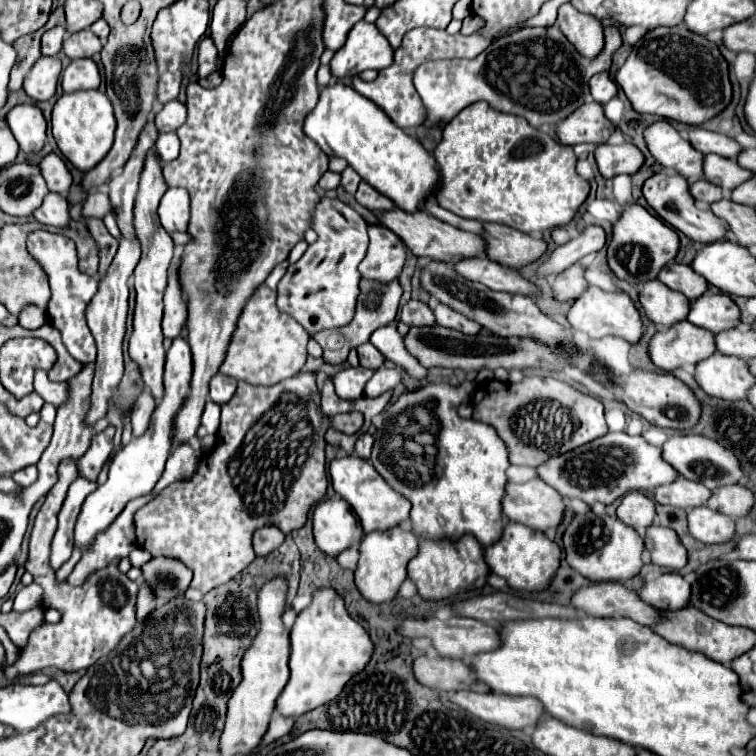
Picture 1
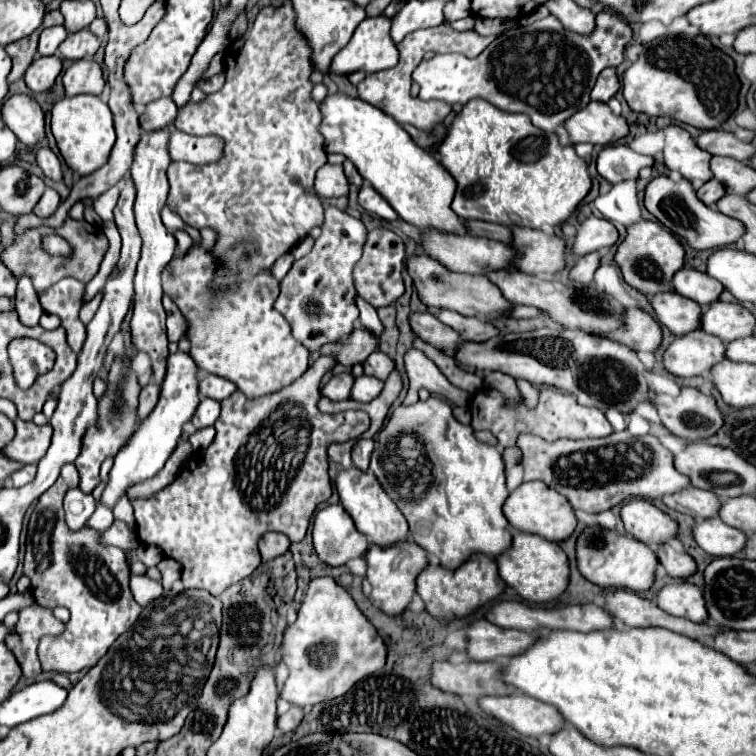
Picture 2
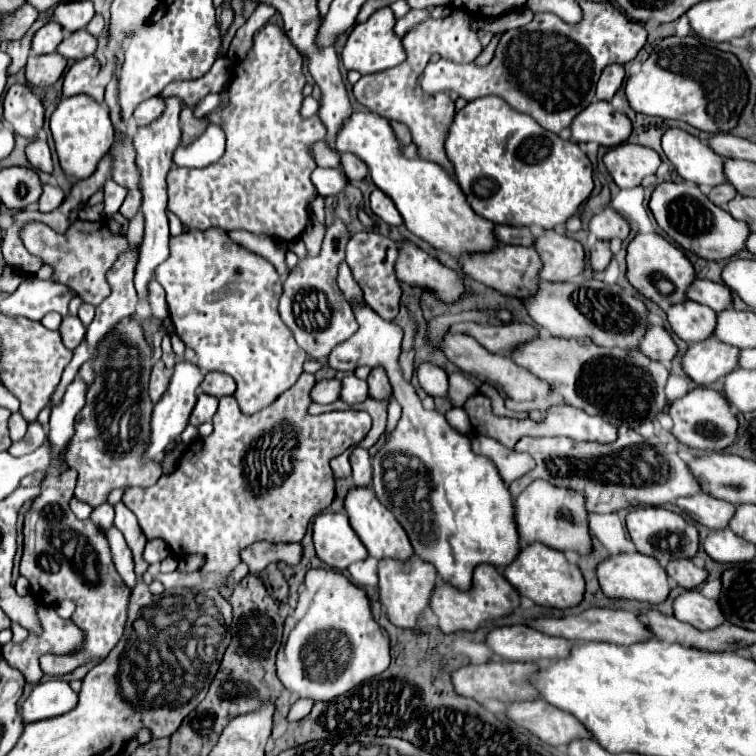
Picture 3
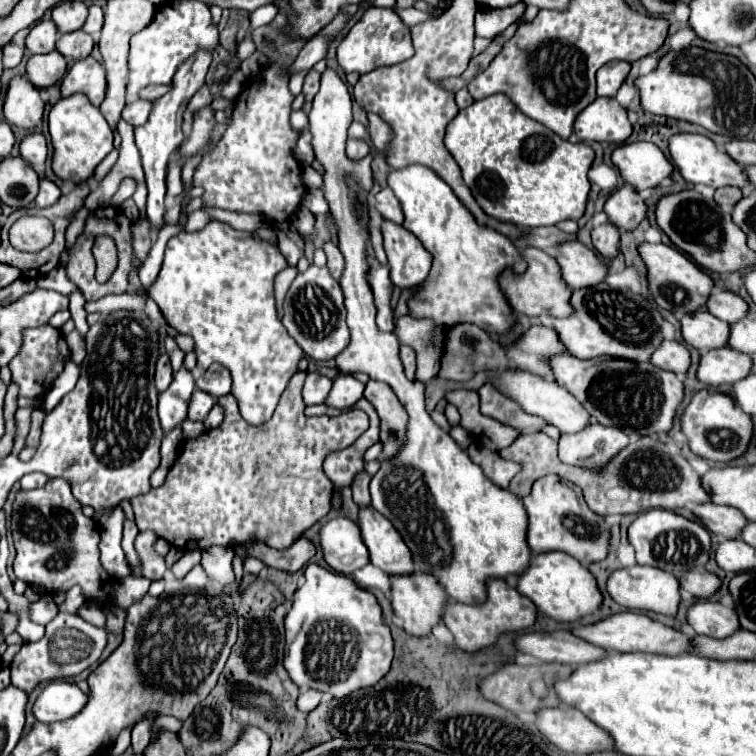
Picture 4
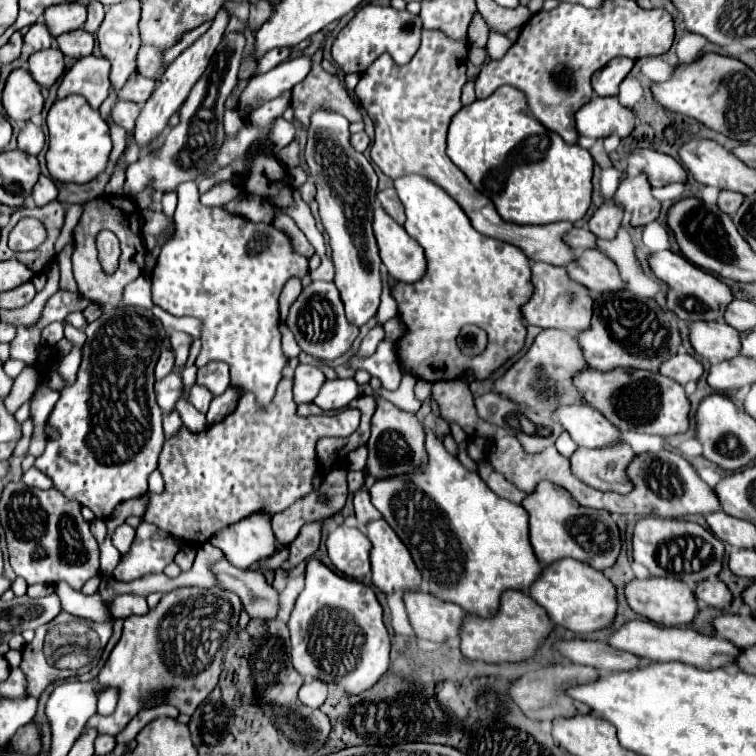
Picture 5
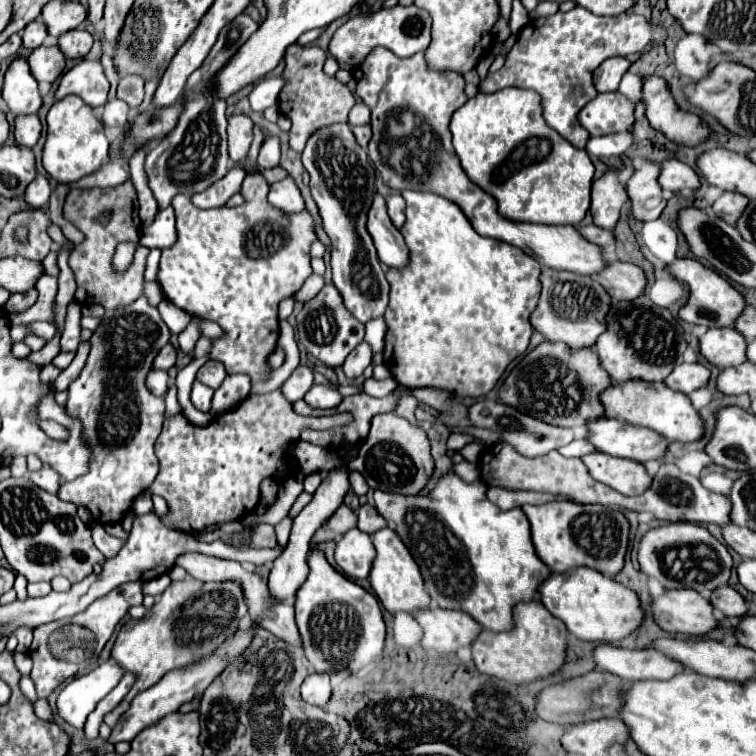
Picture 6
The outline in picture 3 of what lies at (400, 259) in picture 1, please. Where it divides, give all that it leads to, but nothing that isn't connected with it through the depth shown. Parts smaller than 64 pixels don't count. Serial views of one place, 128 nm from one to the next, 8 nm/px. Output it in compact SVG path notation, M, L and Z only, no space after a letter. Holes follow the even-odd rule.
M376 232L354 234L348 242L348 248L346 248L346 264L350 266L354 280L360 284L366 304L384 320L394 320L398 314L398 308L400 308L402 288L400 288L400 282L394 272L394 264L396 264L398 254L400 254L398 244L382 234L376 234Z

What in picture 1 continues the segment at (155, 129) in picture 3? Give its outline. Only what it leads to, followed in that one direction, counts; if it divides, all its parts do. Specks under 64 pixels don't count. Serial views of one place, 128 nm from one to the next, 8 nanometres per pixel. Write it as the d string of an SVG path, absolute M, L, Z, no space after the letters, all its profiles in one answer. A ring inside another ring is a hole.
M152 150L152 156L148 156L148 164L144 164L144 172L140 176L140 190L136 196L134 206L134 228L142 242L142 258L134 270L134 288L136 288L136 312L134 312L134 332L130 336L130 358L140 366L142 384L148 388L148 392L154 396L156 402L162 400L164 392L164 365L166 352L162 346L162 310L164 310L164 290L166 290L166 274L170 260L174 256L174 242L168 236L168 232L160 226L158 220L158 204L166 192L164 178L160 176L162 164L156 160L156 154Z

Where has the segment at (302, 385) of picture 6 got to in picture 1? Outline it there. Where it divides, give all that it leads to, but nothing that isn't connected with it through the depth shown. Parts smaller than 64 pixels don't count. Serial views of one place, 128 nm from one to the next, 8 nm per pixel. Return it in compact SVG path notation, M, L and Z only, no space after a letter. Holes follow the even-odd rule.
M344 368L334 376L334 386L336 386L336 394L344 400L356 400L364 394L364 388L368 384L368 380L372 378L376 370L368 370L368 368Z

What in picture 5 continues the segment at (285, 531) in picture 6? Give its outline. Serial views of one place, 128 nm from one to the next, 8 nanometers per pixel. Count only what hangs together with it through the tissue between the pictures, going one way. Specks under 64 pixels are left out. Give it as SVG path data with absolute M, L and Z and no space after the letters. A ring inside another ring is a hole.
M282 548L278 554L274 556L268 556L268 558L262 558L258 564L266 570L276 570L276 568L282 568L286 564L286 556L288 556L288 550Z

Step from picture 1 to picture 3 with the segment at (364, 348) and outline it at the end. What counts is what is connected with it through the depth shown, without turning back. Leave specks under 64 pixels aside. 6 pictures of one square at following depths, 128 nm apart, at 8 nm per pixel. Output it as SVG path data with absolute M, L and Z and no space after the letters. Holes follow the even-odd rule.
M382 366L372 368L372 372L370 372L370 376L368 376L368 386L370 386L370 396L372 396L372 398L378 398L378 400L390 398L390 394L392 394L390 380L388 380L386 370L384 370Z

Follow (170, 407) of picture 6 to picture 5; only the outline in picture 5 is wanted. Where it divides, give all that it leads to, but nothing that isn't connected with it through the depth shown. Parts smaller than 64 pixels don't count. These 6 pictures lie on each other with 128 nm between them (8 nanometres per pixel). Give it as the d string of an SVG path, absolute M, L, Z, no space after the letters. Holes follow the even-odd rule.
M176 412L172 416L164 416L164 434L166 434L166 438L172 438L174 432L178 432L180 428L182 428L182 420Z

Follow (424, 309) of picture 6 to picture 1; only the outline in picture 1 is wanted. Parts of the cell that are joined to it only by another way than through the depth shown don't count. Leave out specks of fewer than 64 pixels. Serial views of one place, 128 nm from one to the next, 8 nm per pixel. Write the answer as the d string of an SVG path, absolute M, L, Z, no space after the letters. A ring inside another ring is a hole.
M342 82L320 88L320 100L308 112L304 132L326 156L344 158L364 182L374 186L378 192L388 194L394 204L406 212L418 210L420 204L432 196L438 184L432 154L426 152L414 136L392 124L392 120L388 120L388 116L376 104L362 98L352 86Z

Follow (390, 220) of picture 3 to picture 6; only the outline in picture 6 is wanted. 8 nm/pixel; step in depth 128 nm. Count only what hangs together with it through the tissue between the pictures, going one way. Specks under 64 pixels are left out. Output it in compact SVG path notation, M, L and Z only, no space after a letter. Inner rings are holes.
M390 194L386 196L388 202L388 216L394 222L396 228L400 228L404 224L404 198L400 194Z

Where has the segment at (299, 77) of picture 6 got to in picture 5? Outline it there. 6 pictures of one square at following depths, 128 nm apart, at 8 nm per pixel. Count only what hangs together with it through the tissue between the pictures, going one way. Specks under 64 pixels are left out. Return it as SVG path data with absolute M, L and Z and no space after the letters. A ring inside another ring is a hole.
M322 46L312 56L314 66L312 72L292 88L292 106L294 106L294 118L302 122L302 126L310 124L310 114L324 106L324 108L336 108L336 112L346 110L346 118L350 122L362 122L360 110L352 104L346 90L342 88L340 80L334 74L328 74L322 70L320 60L323 59Z

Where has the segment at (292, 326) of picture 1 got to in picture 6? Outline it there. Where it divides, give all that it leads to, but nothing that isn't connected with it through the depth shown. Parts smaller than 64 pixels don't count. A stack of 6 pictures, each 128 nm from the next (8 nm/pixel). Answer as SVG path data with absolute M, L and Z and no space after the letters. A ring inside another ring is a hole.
M248 174L242 184L242 196L246 202L236 208L212 208L200 210L192 204L192 194L180 192L172 206L176 210L176 232L178 240L174 246L162 250L158 282L162 286L164 298L174 306L182 308L190 316L212 320L220 324L224 336L212 340L212 348L208 352L210 360L220 360L226 366L228 374L246 374L252 384L264 382L272 374L272 366L268 356L274 352L278 342L278 304L286 296L296 294L304 280L312 274L310 268L310 244L316 240L314 222L308 212L300 212L300 216L278 212L266 200L268 182L262 174Z

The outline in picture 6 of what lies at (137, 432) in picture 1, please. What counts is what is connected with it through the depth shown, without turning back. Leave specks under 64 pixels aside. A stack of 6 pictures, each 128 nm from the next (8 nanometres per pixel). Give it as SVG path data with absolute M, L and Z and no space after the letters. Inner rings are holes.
M166 344L154 360L154 370L170 370L176 364L176 350L172 344Z

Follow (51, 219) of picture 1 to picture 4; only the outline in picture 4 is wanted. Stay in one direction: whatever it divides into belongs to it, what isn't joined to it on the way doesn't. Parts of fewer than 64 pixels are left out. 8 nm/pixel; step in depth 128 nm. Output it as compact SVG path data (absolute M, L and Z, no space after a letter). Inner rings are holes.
M42 180L40 182L40 194L36 196L36 206L38 208L48 208L48 206L54 206L60 198L60 188L50 182L50 180Z

